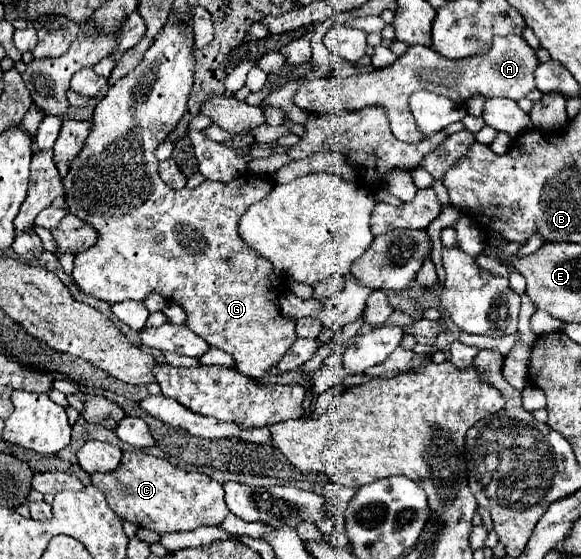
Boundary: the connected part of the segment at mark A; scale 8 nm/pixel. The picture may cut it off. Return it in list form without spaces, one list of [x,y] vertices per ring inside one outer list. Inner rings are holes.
[[[495,36],[493,44],[487,52],[475,54],[461,60],[441,58],[429,46],[409,46],[409,50],[395,60],[395,64],[373,70],[367,74],[357,74],[349,78],[329,76],[311,80],[301,86],[295,94],[293,102],[301,110],[309,114],[327,114],[327,112],[357,112],[367,106],[381,106],[391,124],[391,132],[395,138],[407,143],[417,143],[423,140],[415,119],[409,110],[409,96],[417,90],[427,90],[439,96],[445,96],[453,102],[467,102],[471,96],[481,94],[485,98],[511,98],[521,100],[531,90],[535,90],[535,68],[539,66],[537,52],[525,42],[523,36]]]

